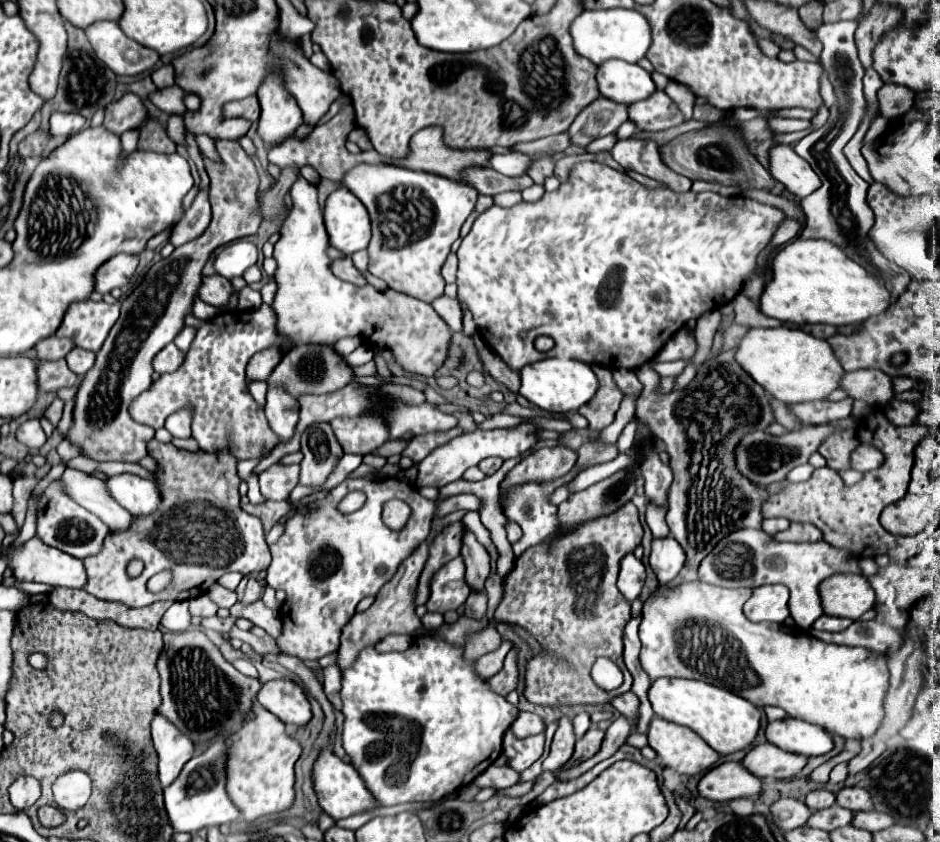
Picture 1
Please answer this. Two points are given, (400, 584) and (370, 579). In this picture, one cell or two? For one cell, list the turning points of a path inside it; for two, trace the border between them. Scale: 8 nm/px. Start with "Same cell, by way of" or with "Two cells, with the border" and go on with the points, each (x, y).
Two cells, with the border (376, 596), (381, 587), (393, 578), (401, 563), (408, 556), (411, 556), (417, 550), (417, 547), (421, 546), (421, 543), (426, 541)

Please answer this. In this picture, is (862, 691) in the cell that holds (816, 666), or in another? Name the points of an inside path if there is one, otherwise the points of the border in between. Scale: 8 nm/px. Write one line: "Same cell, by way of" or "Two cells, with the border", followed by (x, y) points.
Same cell, by way of (857, 679)

